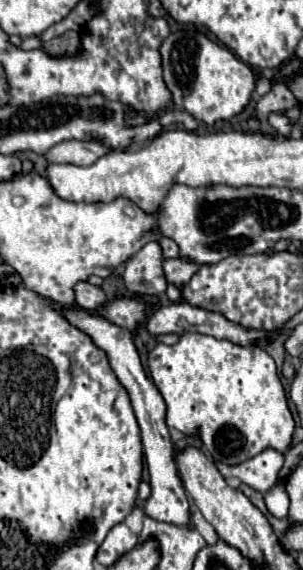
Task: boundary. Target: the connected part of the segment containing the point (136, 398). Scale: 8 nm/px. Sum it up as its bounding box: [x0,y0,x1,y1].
[51,303,191,525]

